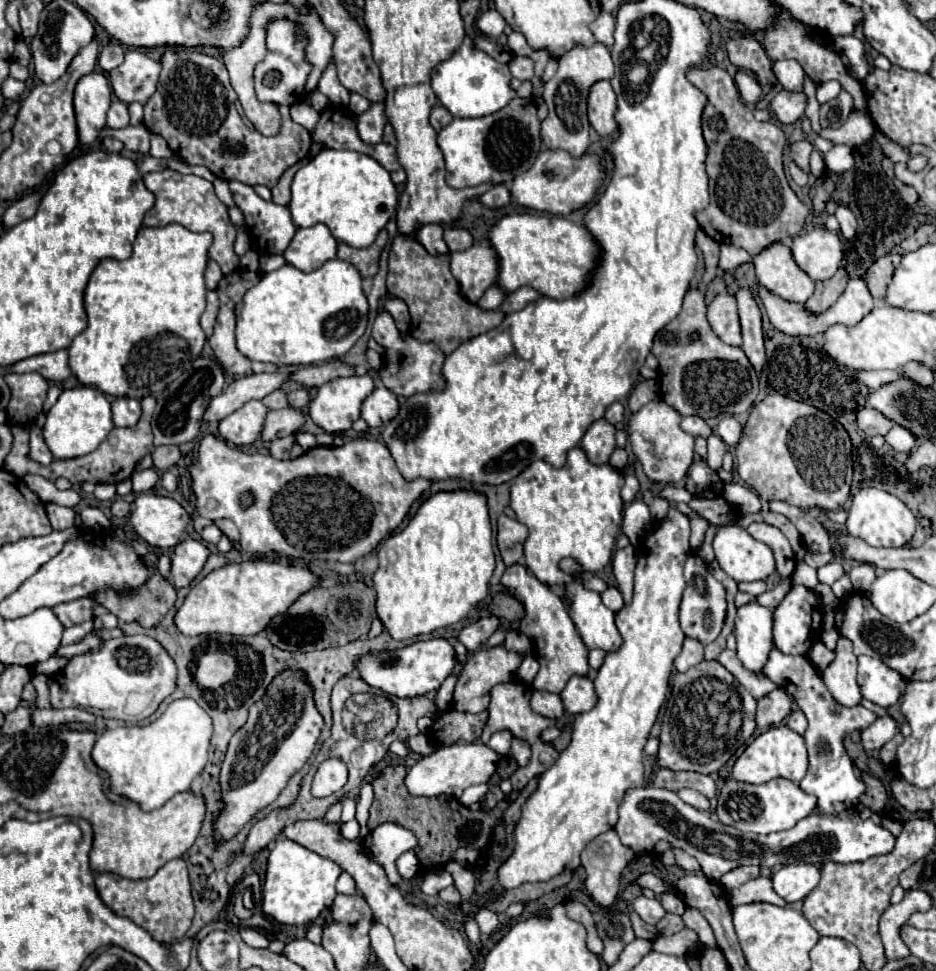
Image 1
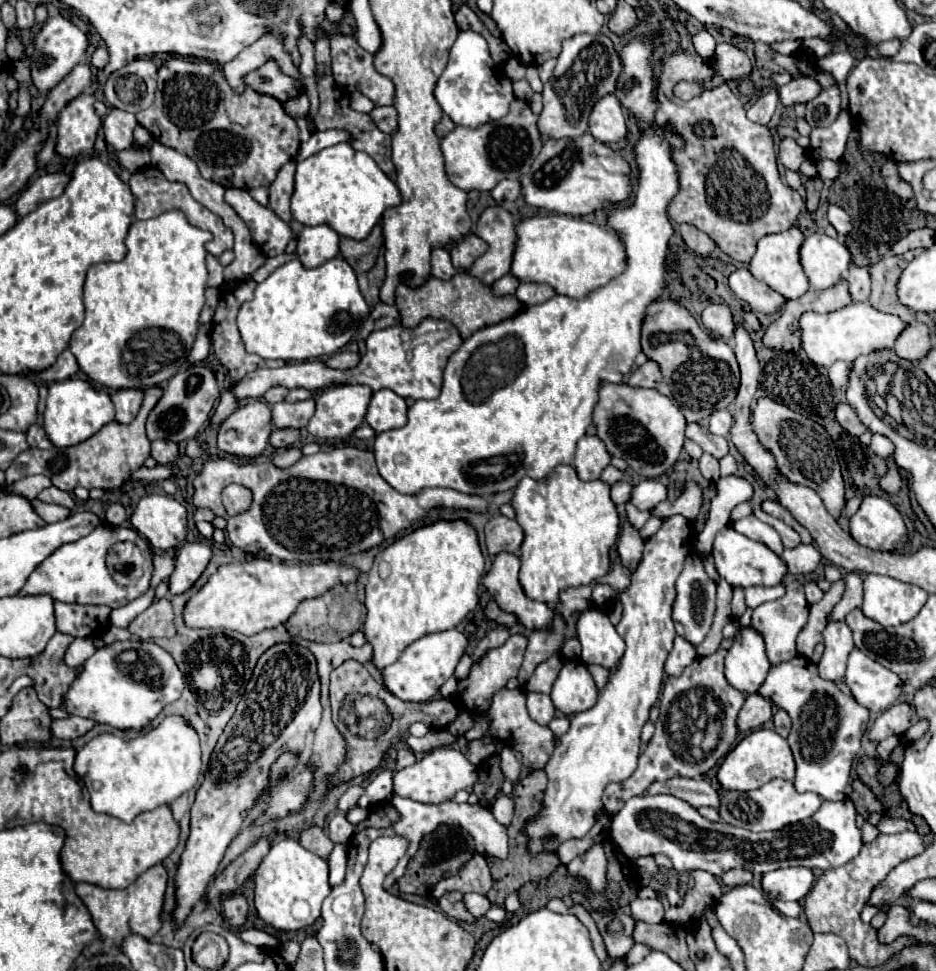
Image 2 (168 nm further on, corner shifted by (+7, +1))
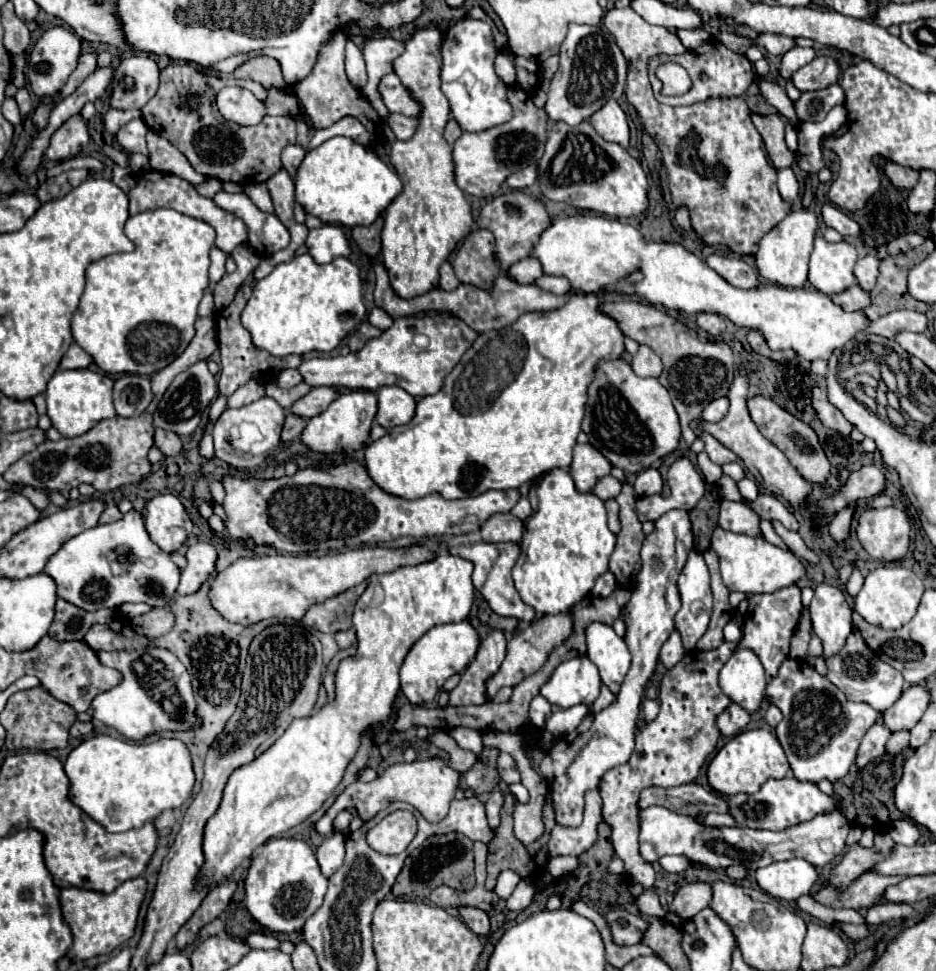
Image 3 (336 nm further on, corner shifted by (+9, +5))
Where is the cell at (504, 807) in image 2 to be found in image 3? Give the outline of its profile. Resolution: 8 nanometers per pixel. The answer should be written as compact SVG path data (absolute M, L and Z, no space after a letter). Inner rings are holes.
M495 789L491 795L489 795L489 799L485 801L485 809L487 809L487 819L489 819L489 825L493 827L493 829L497 829L497 825L499 825L499 811L501 811L501 807L503 807L503 793L499 791L499 789Z

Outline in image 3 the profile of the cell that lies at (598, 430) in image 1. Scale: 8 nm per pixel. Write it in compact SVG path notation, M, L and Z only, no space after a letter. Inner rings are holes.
M591 443L575 445L571 475L579 491L591 491L601 477L609 475L609 471L611 471L611 463Z

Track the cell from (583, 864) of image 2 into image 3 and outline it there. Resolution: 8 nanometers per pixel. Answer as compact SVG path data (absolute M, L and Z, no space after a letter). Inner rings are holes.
M561 857L561 859L551 859L547 865L547 871L555 877L571 873L579 867L579 857Z

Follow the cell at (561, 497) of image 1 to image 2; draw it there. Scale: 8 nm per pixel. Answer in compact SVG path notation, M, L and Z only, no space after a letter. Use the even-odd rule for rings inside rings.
M557 465L547 479L535 481L525 477L517 487L511 505L517 511L517 523L525 531L521 547L521 569L519 583L525 595L533 601L541 601L555 609L559 603L559 593L569 587L589 585L591 581L603 577L611 569L611 547L619 537L619 515L609 497L611 487L603 481L581 481L571 465Z

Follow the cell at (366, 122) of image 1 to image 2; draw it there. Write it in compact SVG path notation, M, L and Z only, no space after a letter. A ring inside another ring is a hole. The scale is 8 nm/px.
M375 107L369 115L383 133L387 133L387 135L395 133L395 127L397 127L397 111L395 111L395 107Z

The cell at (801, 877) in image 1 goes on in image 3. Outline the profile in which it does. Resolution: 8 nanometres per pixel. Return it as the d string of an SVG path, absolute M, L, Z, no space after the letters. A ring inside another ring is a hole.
M789 859L757 869L755 877L759 887L771 897L795 901L801 895L809 893L809 889L817 881L817 871L805 859Z

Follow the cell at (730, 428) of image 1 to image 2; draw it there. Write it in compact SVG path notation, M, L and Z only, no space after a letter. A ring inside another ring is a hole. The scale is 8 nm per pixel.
M729 409L713 411L711 417L709 417L709 431L715 433L715 435L729 437L731 425L733 425L733 417L731 417L731 411L729 411Z

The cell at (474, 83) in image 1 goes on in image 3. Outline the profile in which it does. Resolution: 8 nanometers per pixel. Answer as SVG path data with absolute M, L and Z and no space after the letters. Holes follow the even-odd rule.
M461 19L455 23L443 41L443 67L441 67L441 91L445 93L453 119L463 131L483 131L505 123L513 117L507 101L507 85L497 77L493 69L495 47L491 27L483 21Z

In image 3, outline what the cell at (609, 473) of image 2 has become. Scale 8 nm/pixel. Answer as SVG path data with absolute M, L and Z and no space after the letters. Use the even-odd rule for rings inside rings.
M605 475L603 479L597 481L593 493L603 501L607 501L609 497L617 497L621 493L621 481L615 479L613 475Z

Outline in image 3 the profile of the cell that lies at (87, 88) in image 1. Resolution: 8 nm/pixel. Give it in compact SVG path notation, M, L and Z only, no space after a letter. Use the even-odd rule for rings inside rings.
M81 115L69 117L53 135L45 155L53 161L63 161L67 157L75 157L89 143L87 121Z

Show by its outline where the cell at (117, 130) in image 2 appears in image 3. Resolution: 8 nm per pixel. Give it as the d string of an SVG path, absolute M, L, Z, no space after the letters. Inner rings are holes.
M109 109L103 115L103 123L105 123L105 131L115 135L123 125L127 125L131 119L141 117L141 113L137 109L127 109L127 111L119 111L119 109Z

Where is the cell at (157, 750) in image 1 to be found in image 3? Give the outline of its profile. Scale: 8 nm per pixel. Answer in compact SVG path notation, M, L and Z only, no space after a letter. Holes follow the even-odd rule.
M103 733L93 735L69 753L65 773L71 781L71 801L113 833L141 827L157 819L165 809L181 807L191 797L195 785L191 753L187 745L175 737L141 743Z

